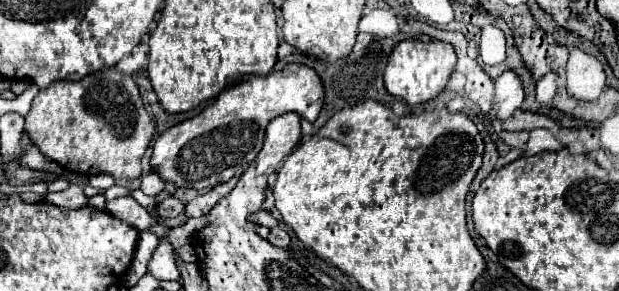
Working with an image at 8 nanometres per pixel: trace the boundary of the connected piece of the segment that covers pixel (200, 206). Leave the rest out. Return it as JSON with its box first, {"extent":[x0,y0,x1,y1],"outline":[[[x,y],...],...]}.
{"extent":[185,179,237,218],"outline":[[[229,179],[227,183],[217,185],[217,187],[215,187],[215,189],[211,189],[209,193],[203,193],[203,195],[195,197],[191,203],[187,204],[185,214],[189,218],[196,218],[205,215],[205,213],[209,213],[209,211],[213,209],[213,205],[215,205],[215,203],[219,203],[225,195],[229,195],[229,193],[233,191],[235,183],[237,183],[237,179]]]}

